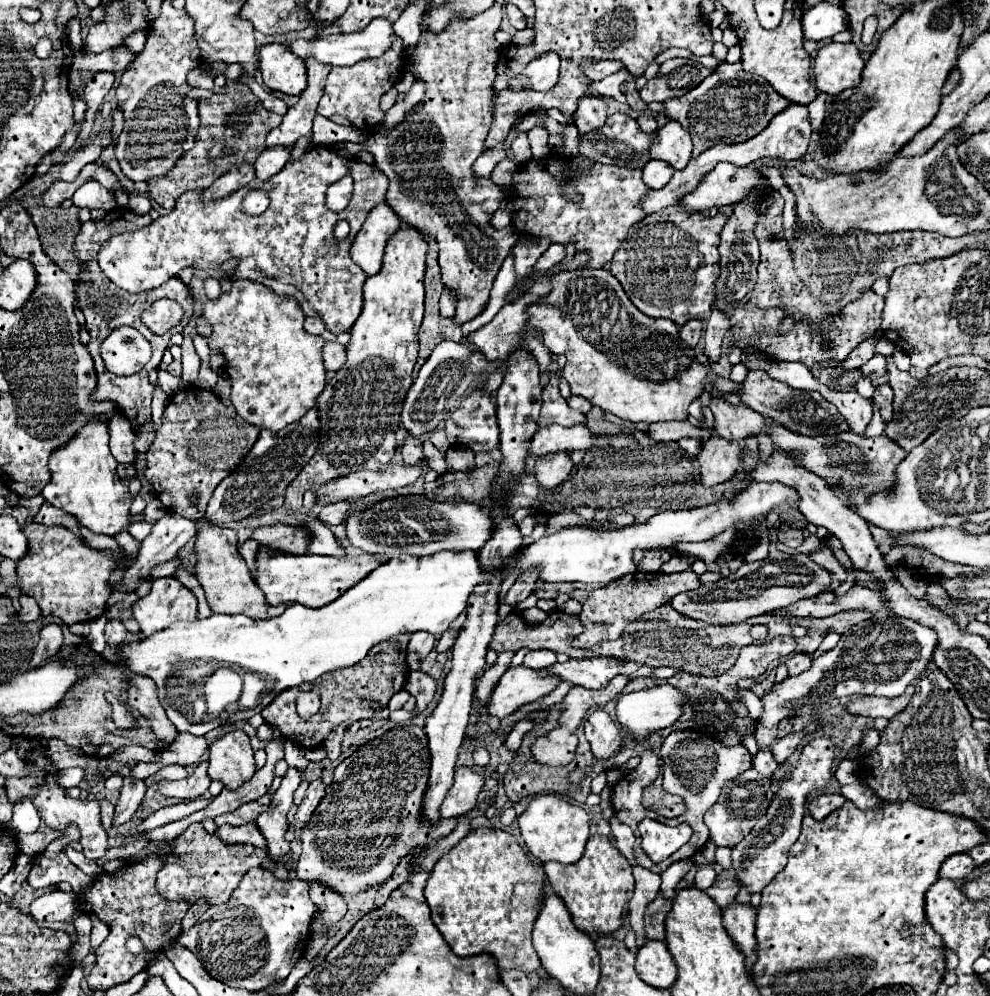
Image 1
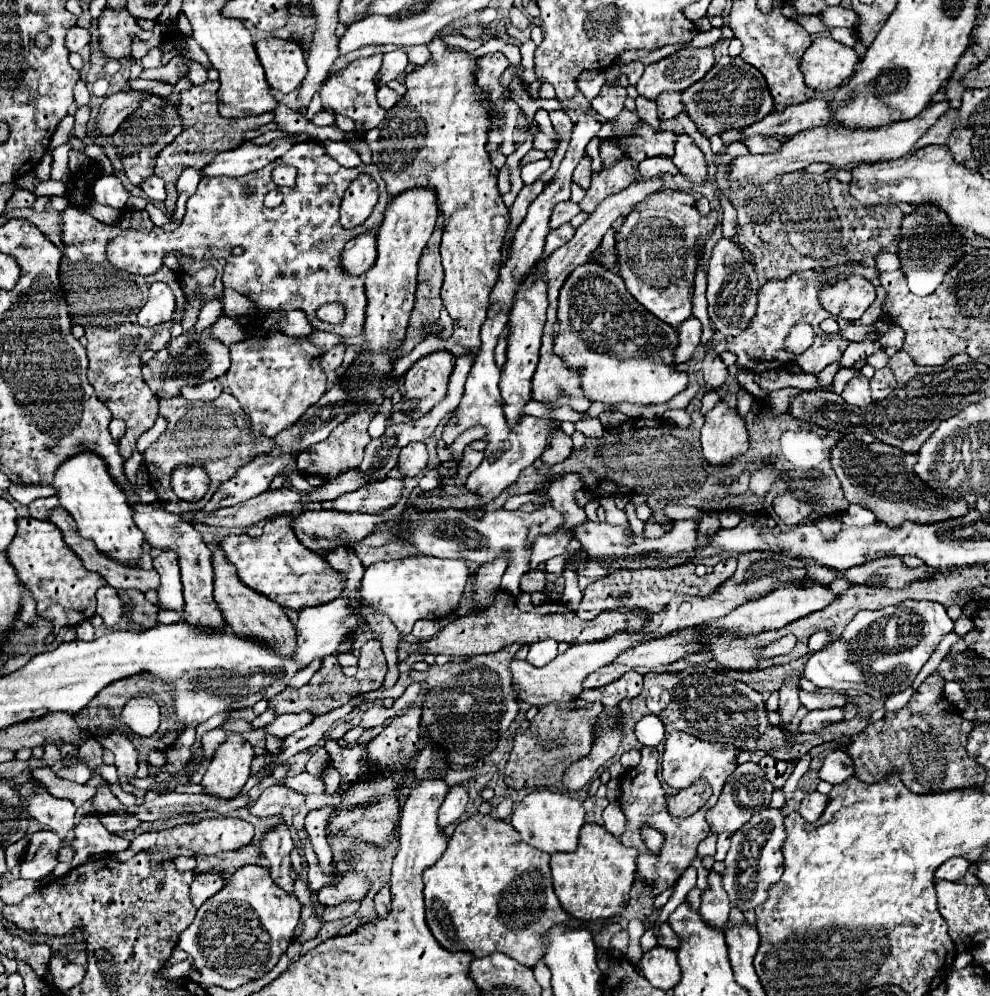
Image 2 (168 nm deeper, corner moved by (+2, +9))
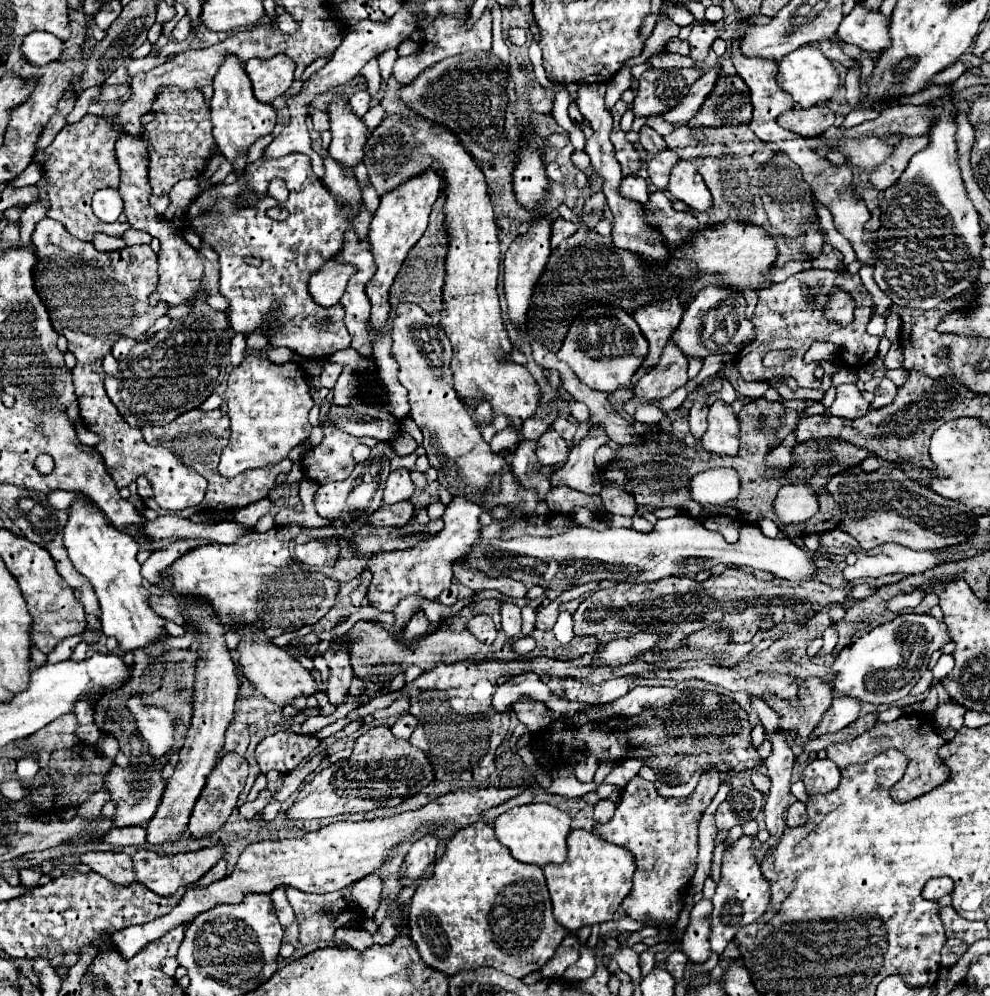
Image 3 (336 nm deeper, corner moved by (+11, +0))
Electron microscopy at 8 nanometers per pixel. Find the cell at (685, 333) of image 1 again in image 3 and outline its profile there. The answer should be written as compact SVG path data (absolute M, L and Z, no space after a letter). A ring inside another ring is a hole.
M667 343L667 349L663 349L663 357L659 363L639 379L635 387L635 397L645 401L659 401L663 397L669 397L677 387L683 387L687 383L687 357L675 349L675 345Z

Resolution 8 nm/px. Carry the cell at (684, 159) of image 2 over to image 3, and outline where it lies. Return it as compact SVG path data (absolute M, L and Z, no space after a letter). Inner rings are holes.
M681 161L671 171L669 193L675 199L687 203L695 211L707 211L713 205L713 197L707 185L703 183L703 177L697 173L695 165L689 161Z

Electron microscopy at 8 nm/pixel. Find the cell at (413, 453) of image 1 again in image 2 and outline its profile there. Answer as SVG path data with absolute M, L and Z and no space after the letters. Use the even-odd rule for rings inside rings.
M410 442L400 450L398 468L402 476L416 476L420 474L428 464L428 450L424 442Z

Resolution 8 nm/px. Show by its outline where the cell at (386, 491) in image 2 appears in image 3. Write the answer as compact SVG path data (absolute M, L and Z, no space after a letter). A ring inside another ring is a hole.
M401 501L395 505L383 505L377 513L369 517L369 523L375 527L403 527L415 515L415 505L411 501Z

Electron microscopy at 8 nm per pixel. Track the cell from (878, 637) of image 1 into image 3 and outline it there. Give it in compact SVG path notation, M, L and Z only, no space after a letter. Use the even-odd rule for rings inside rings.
M899 615L891 623L879 625L859 641L847 645L835 659L835 681L831 683L839 693L875 705L891 705L913 689L913 685L927 671L929 659L935 651L951 641L947 625L931 615Z

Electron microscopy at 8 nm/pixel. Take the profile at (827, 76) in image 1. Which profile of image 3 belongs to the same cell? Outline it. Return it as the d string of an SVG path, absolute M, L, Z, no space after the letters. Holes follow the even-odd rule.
M805 45L805 47L799 47L799 51L793 51L785 59L781 59L777 83L783 91L787 91L793 97L793 101L801 109L809 109L813 105L819 105L831 99L831 95L839 89L839 75L819 47Z

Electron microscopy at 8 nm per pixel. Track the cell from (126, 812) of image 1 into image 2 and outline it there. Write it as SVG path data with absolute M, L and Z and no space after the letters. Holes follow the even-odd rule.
M96 734L96 740L102 742L104 748L110 748L116 756L116 768L118 768L118 778L120 778L120 784L122 788L128 786L134 778L136 778L136 758L138 758L138 750L132 746L132 742L128 738L98 738Z

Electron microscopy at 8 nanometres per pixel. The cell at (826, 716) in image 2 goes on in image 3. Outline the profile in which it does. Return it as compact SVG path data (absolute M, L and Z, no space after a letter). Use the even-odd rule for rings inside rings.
M843 697L843 701L833 701L831 709L821 717L813 735L819 737L831 731L841 731L843 727L851 725L859 717L859 711L861 711L861 701L857 699Z

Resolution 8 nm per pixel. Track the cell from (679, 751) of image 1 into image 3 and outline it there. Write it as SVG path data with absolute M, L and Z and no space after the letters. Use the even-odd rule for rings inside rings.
M707 771L701 775L697 789L689 798L661 797L657 789L641 779L639 775L623 789L619 807L609 823L597 825L593 831L625 849L635 857L637 869L633 875L633 889L623 899L623 911L645 925L657 927L659 923L673 925L683 909L681 901L685 885L691 883L697 869L697 835L699 822L707 805L713 801L721 785L717 771Z

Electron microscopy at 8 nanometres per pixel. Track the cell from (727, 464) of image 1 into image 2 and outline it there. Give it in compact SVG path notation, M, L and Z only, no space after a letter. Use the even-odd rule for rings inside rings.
M718 402L702 426L702 452L710 466L724 466L748 450L748 430L736 408Z

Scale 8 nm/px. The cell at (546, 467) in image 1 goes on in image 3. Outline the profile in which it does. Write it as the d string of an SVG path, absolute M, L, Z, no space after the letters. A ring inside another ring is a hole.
M547 431L537 441L537 457L539 463L543 465L551 467L555 463L565 463L567 453L569 453L569 445L557 431Z

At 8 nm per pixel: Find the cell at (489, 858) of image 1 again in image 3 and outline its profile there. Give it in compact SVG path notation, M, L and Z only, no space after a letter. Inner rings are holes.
M483 821L457 831L447 843L443 857L435 863L433 877L417 887L409 905L409 931L421 959L435 971L455 975L485 965L519 979L539 971L555 955L565 935L569 935L551 913L543 869L513 859L509 849L495 839L493 829Z

